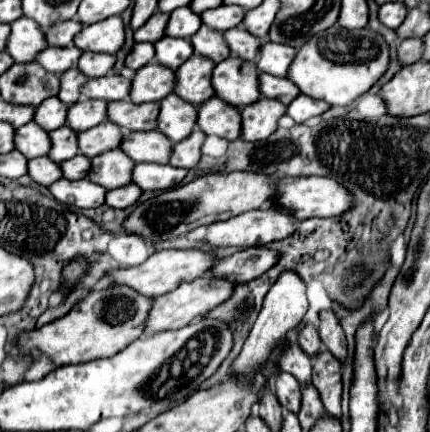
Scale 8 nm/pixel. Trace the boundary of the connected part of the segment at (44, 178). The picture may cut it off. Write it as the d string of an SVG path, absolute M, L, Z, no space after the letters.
M47 156L29 160L27 162L27 174L41 186L49 186L51 182L55 182L55 180L59 180L63 176L59 164L51 162Z

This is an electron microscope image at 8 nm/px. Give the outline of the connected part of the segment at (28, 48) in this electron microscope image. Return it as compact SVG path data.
M21 16L11 24L11 34L7 38L7 52L15 62L31 62L37 52L45 46L43 30L31 20Z

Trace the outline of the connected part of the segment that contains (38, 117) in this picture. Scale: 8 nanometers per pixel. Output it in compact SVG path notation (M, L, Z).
M55 96L55 98L47 98L43 106L35 108L33 122L37 122L45 132L51 132L65 124L65 116L67 116L67 106Z

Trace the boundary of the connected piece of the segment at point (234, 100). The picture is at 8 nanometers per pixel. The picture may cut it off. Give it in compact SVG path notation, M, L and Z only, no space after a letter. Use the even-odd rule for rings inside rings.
M225 58L213 68L213 90L215 96L227 102L229 106L247 106L249 102L255 102L259 94L257 86L257 68L253 62L243 62L239 58Z

